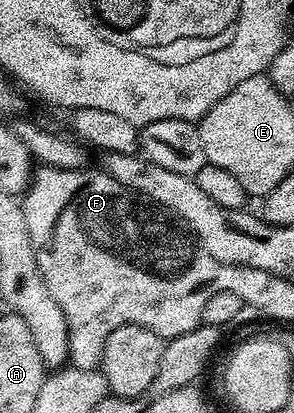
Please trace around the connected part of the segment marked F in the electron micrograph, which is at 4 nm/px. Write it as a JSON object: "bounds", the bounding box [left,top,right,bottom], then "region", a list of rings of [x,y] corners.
{"bounds":[22,167,244,370],"region":[[[37,167],[32,173],[32,182],[28,186],[28,191],[23,193],[22,196],[26,230],[30,234],[30,246],[34,250],[34,258],[38,262],[42,282],[46,282],[46,290],[50,290],[54,302],[58,302],[58,306],[62,309],[62,314],[66,314],[66,326],[68,327],[68,337],[70,338],[68,364],[78,370],[94,370],[101,367],[104,359],[106,338],[110,338],[110,334],[114,334],[114,330],[118,330],[118,326],[137,324],[143,328],[154,330],[154,334],[165,338],[181,336],[200,327],[202,306],[206,306],[206,298],[210,298],[210,294],[214,294],[218,290],[240,292],[244,284],[243,278],[236,276],[240,275],[237,269],[231,264],[223,264],[214,258],[210,258],[210,254],[206,254],[206,250],[196,239],[196,235],[170,210],[166,210],[162,206],[155,204],[153,200],[148,200],[145,196],[140,196],[126,186],[114,182],[114,178],[110,178],[107,172],[103,170],[92,171],[88,168],[58,170],[57,168]]]}

